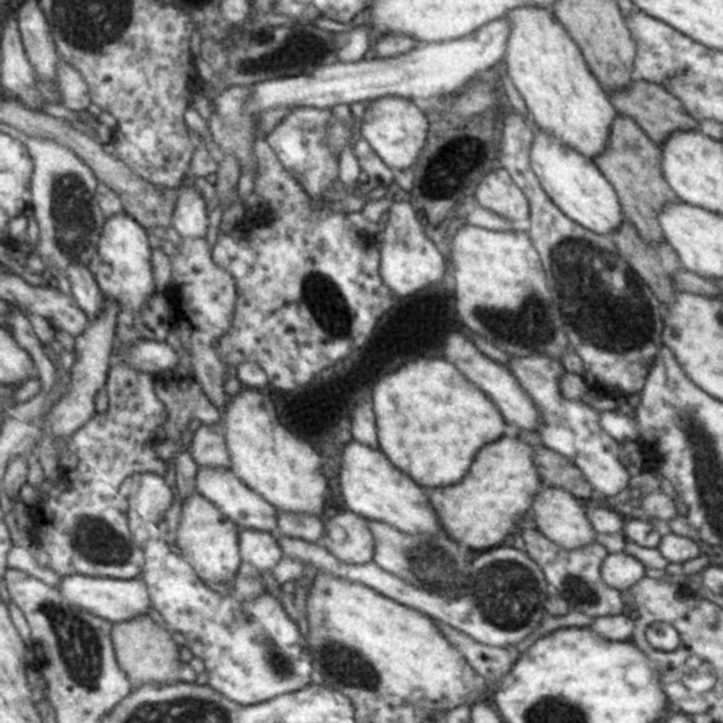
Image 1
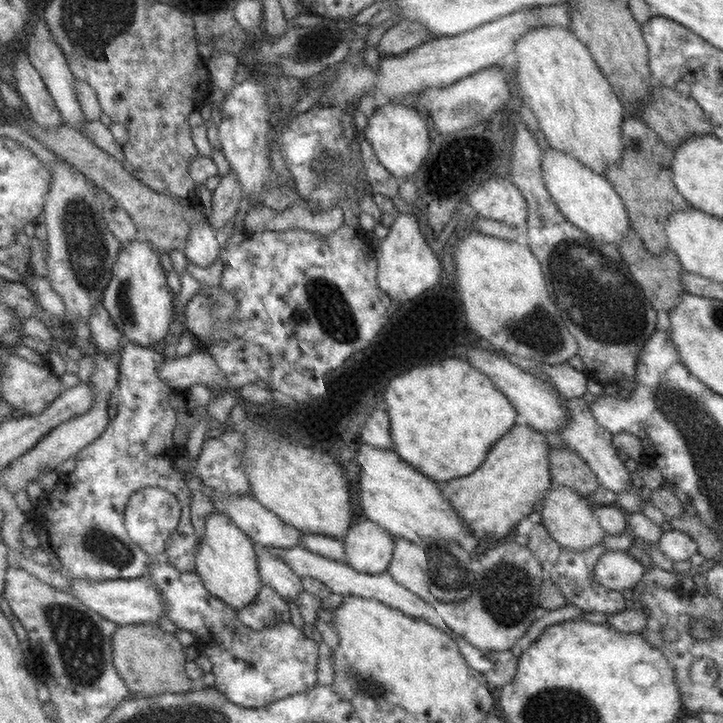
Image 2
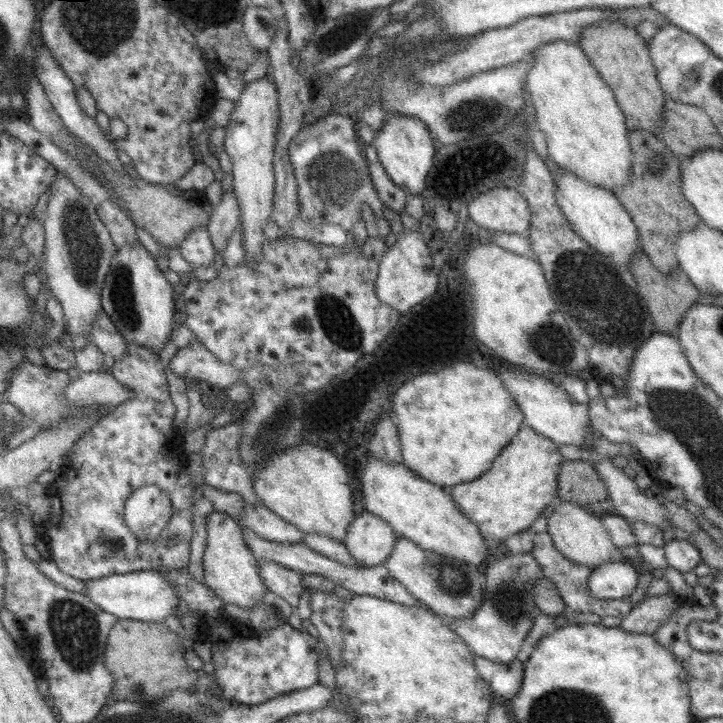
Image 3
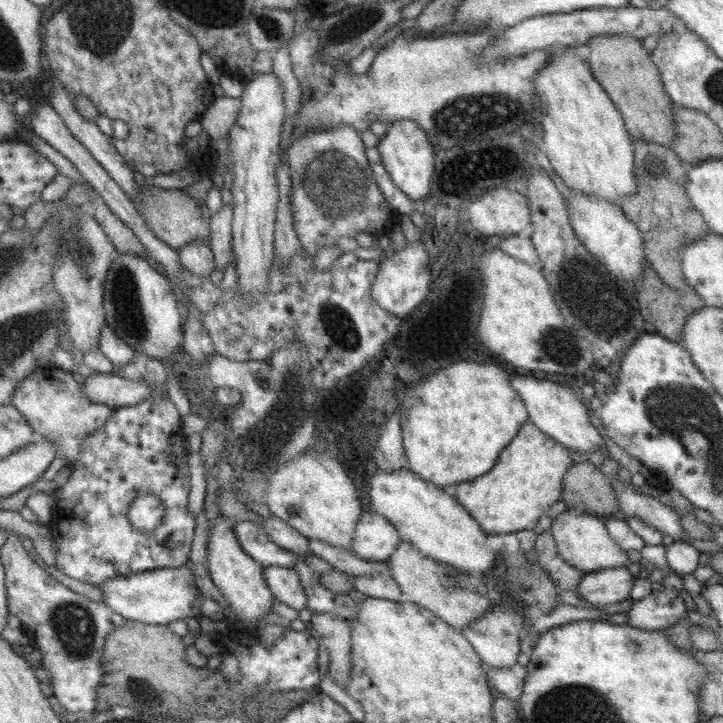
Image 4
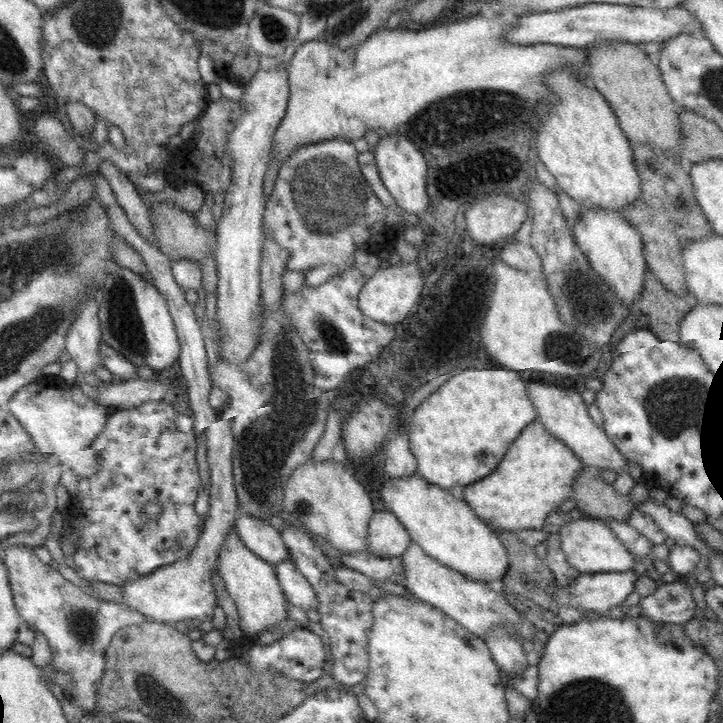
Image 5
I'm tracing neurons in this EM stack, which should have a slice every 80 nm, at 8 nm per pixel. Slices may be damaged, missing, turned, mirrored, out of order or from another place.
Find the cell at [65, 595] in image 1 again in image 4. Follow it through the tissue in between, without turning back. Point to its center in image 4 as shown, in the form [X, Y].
[155, 597]

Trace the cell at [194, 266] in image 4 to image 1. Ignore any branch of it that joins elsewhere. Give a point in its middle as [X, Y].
[189, 220]

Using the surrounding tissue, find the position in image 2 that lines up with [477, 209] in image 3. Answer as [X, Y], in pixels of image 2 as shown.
[473, 202]

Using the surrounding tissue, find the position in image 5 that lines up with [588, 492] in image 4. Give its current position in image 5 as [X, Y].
[591, 493]

